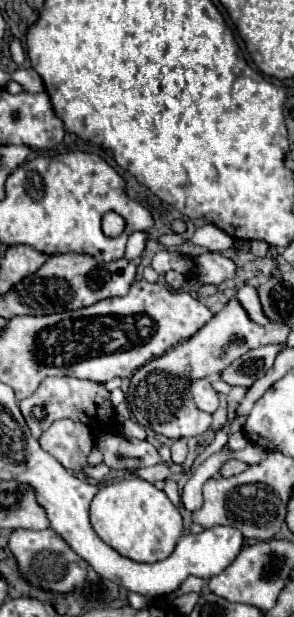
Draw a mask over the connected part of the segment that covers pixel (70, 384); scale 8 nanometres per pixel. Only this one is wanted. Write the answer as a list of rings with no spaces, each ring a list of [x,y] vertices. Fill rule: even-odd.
[[[47,376],[29,398],[19,402],[19,408],[21,408],[21,414],[23,414],[25,422],[27,422],[33,438],[39,438],[55,420],[61,420],[61,418],[83,422],[93,434],[93,448],[91,448],[91,454],[87,456],[89,466],[103,464],[103,454],[99,452],[99,448],[95,444],[95,438],[99,438],[101,434],[107,434],[111,430],[119,432],[119,424],[117,424],[117,418],[115,418],[117,416],[115,406],[109,400],[109,390],[101,382],[67,378],[67,376],[65,378]]]

